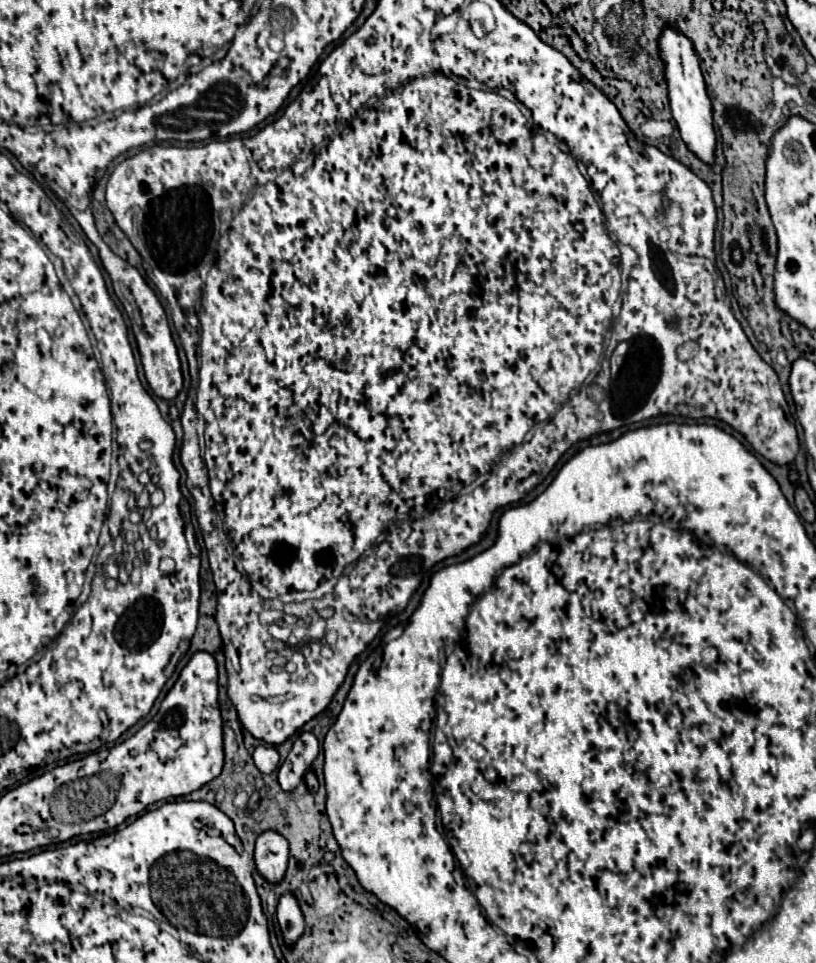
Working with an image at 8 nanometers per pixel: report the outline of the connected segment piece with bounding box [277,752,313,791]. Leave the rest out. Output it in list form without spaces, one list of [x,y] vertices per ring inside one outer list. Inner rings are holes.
[[[291,752],[277,771],[278,782],[284,791],[291,791],[301,780],[313,762],[301,762],[301,754]]]

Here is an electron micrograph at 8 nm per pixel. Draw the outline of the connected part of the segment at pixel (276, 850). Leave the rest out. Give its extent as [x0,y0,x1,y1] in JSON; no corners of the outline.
[255,832,289,884]

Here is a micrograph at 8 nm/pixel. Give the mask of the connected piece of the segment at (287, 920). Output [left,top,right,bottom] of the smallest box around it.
[277,894,305,946]

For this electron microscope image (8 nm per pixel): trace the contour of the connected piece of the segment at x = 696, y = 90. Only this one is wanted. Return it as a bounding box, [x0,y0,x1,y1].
[659,26,717,164]

